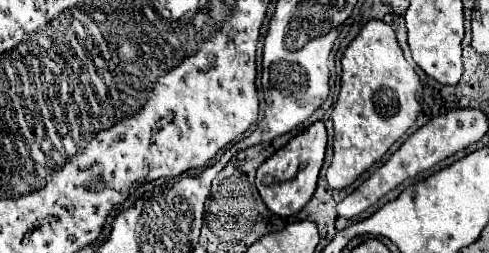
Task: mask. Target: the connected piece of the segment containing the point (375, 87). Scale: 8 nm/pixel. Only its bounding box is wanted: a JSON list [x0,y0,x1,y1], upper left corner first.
[327,21,421,189]

